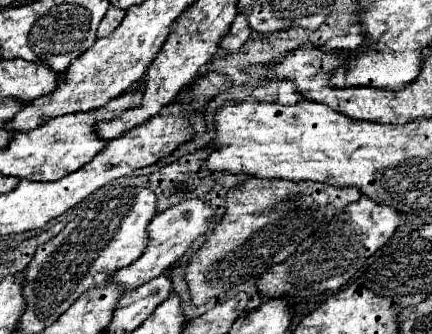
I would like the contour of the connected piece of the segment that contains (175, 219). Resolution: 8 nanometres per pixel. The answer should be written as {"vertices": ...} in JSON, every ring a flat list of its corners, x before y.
{"vertices":[[188,198,176,206,170,206,168,210,160,212,154,216,154,220,148,224,148,234,150,234,150,244,144,250,144,254,130,264,128,268,120,268,114,278,124,284,128,290,160,276,168,266,172,266,174,262,180,260,180,256,188,250,188,246,202,234,208,232,208,226,212,224,214,218,214,208,208,204,208,200,204,198]]}

